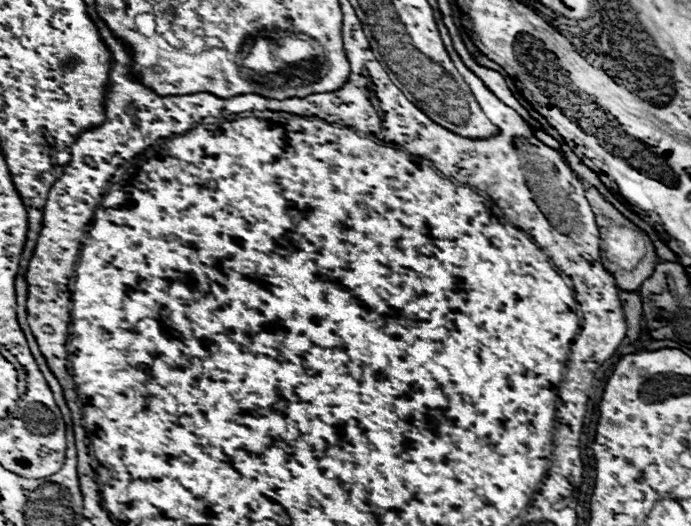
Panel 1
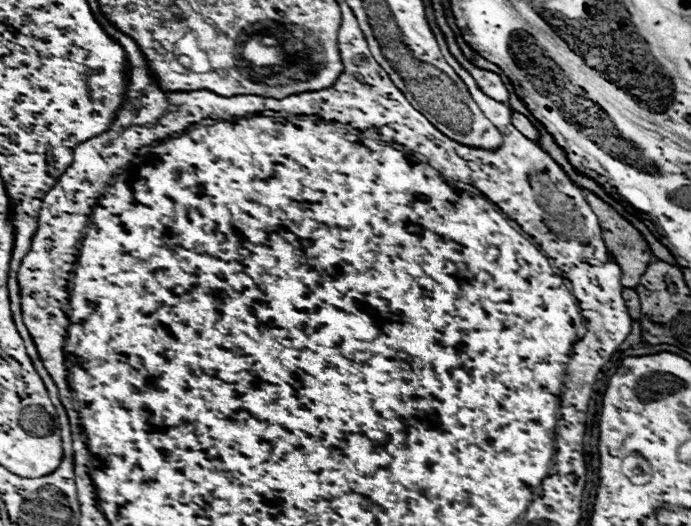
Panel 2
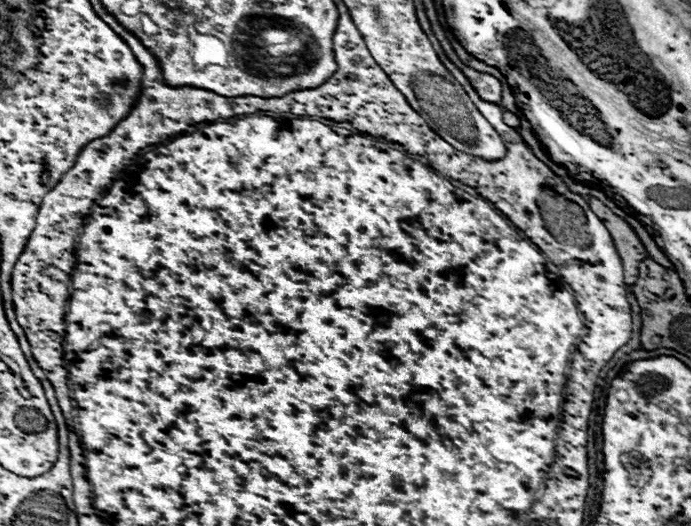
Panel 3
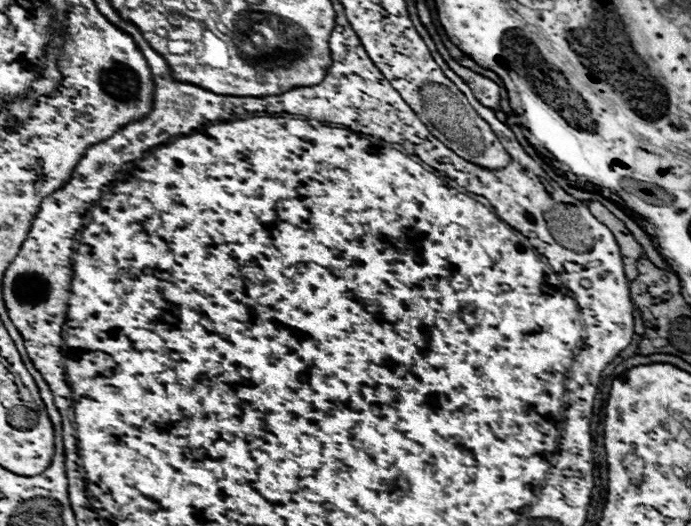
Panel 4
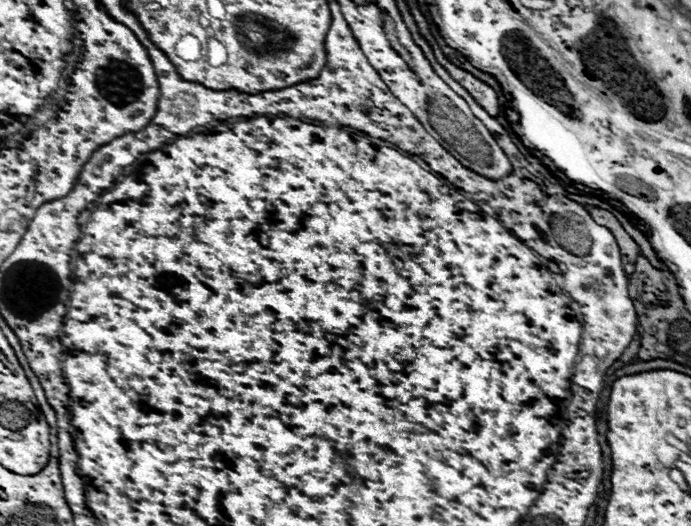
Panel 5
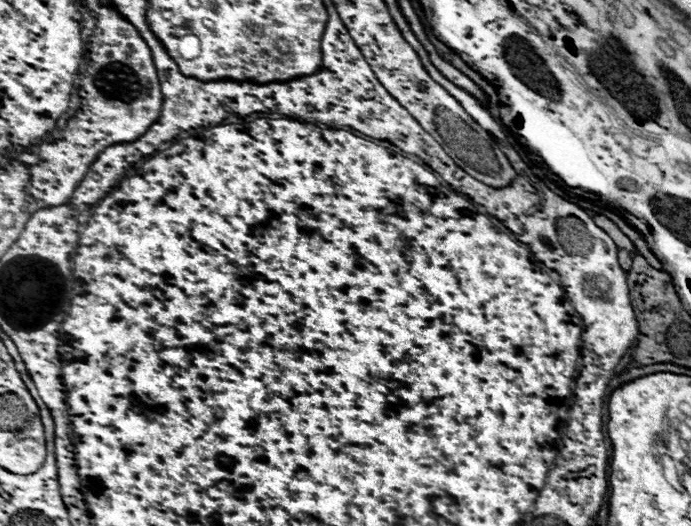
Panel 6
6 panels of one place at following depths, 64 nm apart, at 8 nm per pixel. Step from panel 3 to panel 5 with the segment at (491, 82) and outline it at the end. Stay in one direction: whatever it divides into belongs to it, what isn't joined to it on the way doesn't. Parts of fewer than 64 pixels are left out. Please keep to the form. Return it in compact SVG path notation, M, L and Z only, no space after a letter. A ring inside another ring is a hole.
M448 62L448 66L444 64L444 68L450 72L450 76L452 76L458 84L462 84L462 86L474 96L474 100L476 100L482 108L486 108L486 112L490 112L492 116L498 114L498 98L496 98L496 92L494 92L490 86L486 86L484 82L480 82L478 78L474 78L472 74L464 72L462 68L458 68L458 66L450 64L450 62Z

